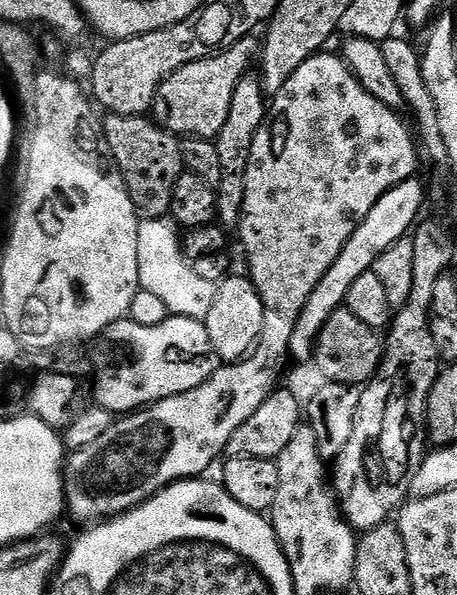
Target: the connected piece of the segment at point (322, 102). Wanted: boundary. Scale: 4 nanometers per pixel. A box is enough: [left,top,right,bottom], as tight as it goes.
[64,50,422,526]

